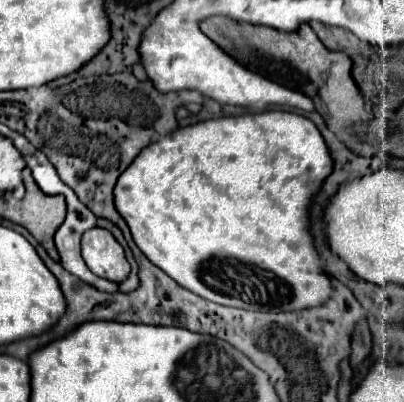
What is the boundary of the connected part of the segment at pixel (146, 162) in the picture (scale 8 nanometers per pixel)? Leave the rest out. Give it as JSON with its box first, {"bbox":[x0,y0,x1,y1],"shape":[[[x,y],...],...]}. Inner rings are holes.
{"bbox":[114,110,332,312],"shape":[[[268,110],[260,114],[212,118],[176,128],[144,148],[120,174],[114,186],[114,206],[126,220],[142,254],[190,292],[234,308],[292,312],[318,306],[332,292],[306,228],[310,198],[330,172],[332,158],[322,134],[314,122],[300,114]],[[228,138],[234,180],[220,180],[220,172],[226,170],[226,156],[210,152],[210,144],[212,140],[224,140],[226,144]]]}

